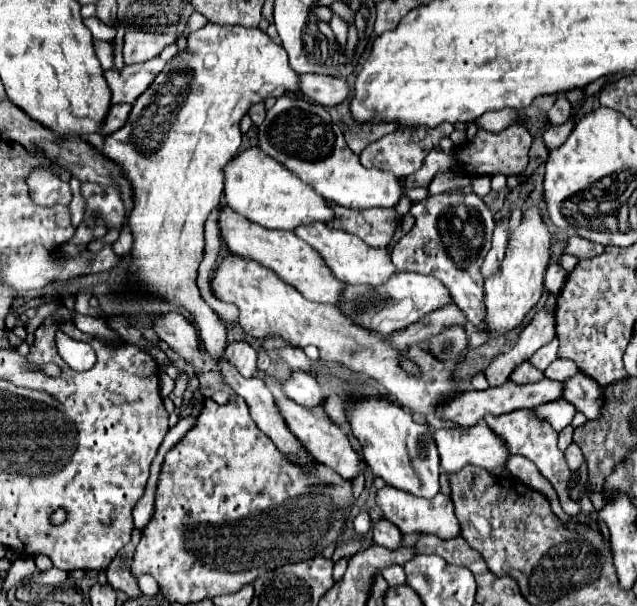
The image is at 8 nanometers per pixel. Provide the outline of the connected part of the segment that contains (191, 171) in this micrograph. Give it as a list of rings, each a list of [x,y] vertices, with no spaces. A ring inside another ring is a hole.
[[[207,23],[203,29],[191,33],[187,43],[189,43],[189,51],[179,53],[175,59],[171,59],[165,71],[137,99],[125,127],[105,137],[105,141],[101,139],[99,133],[93,133],[89,135],[89,141],[103,155],[111,157],[115,163],[121,165],[125,177],[131,181],[131,187],[133,187],[135,207],[129,217],[129,227],[135,237],[133,265],[131,265],[131,275],[135,279],[135,285],[143,293],[157,295],[169,303],[189,309],[195,315],[197,329],[201,333],[205,349],[217,357],[217,365],[219,365],[223,379],[245,399],[249,413],[255,419],[255,425],[267,437],[271,437],[275,447],[293,465],[297,465],[305,473],[313,473],[319,461],[315,461],[315,457],[311,457],[307,447],[301,445],[301,441],[287,429],[287,423],[283,415],[279,413],[279,407],[275,405],[275,397],[271,395],[267,385],[261,379],[241,377],[235,371],[235,367],[221,361],[221,355],[227,345],[227,331],[225,331],[225,325],[215,315],[215,311],[203,301],[199,287],[197,287],[197,269],[203,259],[203,247],[205,247],[205,239],[203,239],[205,219],[221,203],[223,167],[227,165],[227,161],[231,161],[237,155],[239,145],[241,145],[239,121],[243,115],[247,115],[251,105],[265,101],[269,97],[279,99],[285,93],[293,93],[297,99],[303,99],[303,93],[299,89],[299,75],[291,69],[285,49],[273,43],[269,35],[257,27],[247,29],[247,27],[225,27],[225,25]]]

